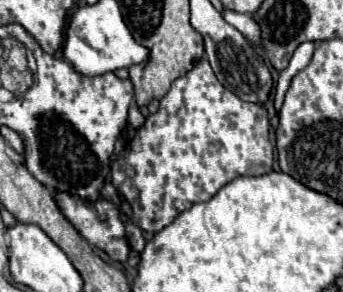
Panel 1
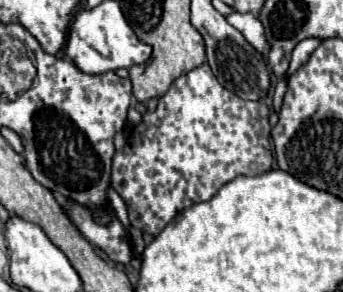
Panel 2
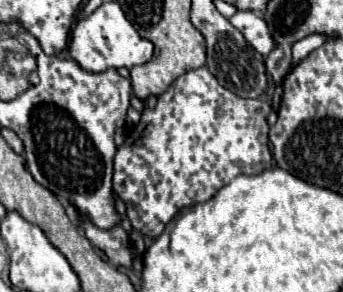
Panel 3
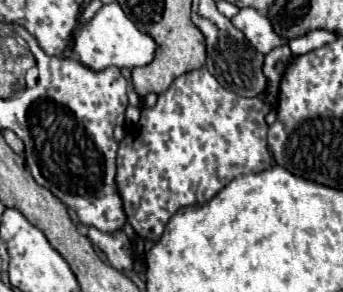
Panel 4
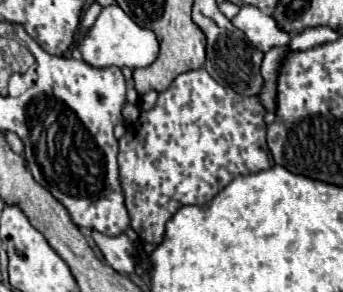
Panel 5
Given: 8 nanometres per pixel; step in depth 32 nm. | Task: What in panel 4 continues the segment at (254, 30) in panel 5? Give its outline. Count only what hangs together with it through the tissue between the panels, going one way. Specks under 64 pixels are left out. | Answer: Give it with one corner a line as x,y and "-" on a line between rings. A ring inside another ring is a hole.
242,8
230,22
240,32
244,32
246,40
260,54
268,54
272,48
280,46
280,38
276,36
276,32
272,32
272,24
268,24
268,18
254,8

